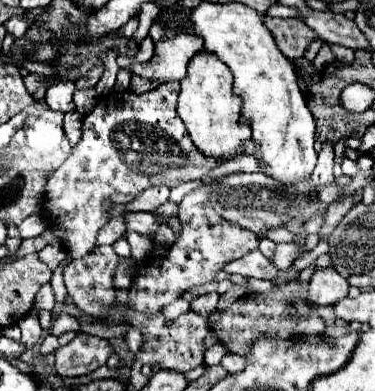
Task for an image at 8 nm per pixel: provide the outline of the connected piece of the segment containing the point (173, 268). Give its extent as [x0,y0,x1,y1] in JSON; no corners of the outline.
[128,184,258,314]

